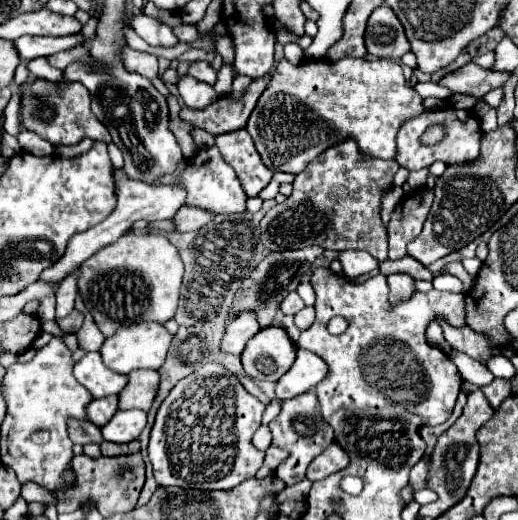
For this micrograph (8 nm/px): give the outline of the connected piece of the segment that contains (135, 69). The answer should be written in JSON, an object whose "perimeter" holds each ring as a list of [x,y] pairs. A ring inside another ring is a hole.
{"perimeter":[[[124,47],[120,59],[122,59],[126,71],[144,75],[144,77],[150,79],[150,81],[152,81],[154,77],[158,77],[158,59],[156,59],[154,55],[138,53],[138,51],[130,49],[130,47]]]}

